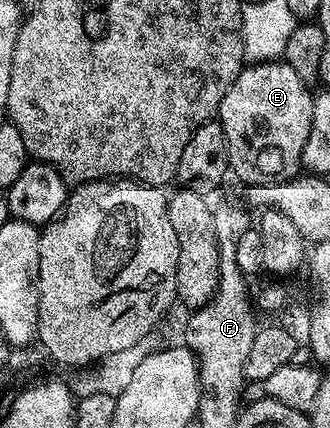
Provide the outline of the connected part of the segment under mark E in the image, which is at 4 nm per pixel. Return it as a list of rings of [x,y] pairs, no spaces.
[[[253,62],[248,66],[242,67],[239,78],[235,78],[235,82],[231,82],[231,90],[227,90],[227,94],[223,94],[223,102],[219,113],[219,122],[223,126],[223,134],[227,134],[227,150],[229,151],[229,167],[232,175],[237,175],[242,180],[242,185],[251,184],[267,184],[279,180],[294,179],[302,171],[303,165],[303,146],[307,146],[307,138],[311,134],[311,118],[313,117],[313,97],[310,85],[303,82],[303,78],[299,78],[299,74],[295,74],[295,70],[291,70],[291,66],[284,62]]]

